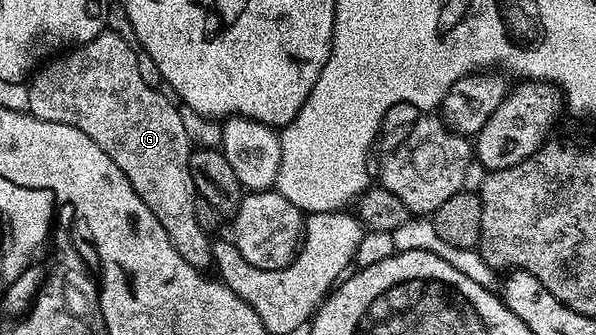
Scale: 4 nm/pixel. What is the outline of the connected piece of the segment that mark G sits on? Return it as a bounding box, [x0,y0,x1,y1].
[27,29,213,269]

